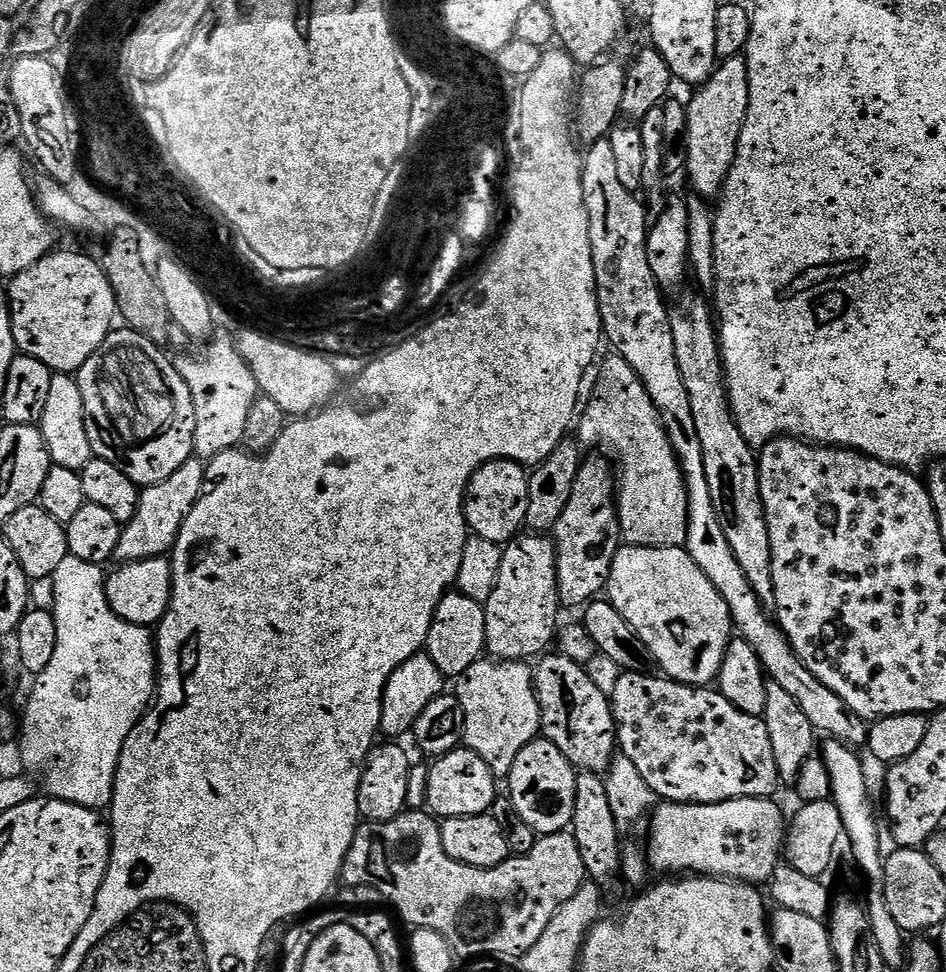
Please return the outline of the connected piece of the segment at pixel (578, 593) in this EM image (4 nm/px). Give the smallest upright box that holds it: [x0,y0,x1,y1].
[554,459,622,606]

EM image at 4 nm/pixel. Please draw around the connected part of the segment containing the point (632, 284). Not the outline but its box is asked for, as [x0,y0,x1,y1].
[580,138,870,748]

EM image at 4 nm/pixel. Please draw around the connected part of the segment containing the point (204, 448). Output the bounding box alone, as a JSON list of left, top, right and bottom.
[175,338,258,462]

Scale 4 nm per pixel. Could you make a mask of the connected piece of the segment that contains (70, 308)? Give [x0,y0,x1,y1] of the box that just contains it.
[7,250,118,374]

